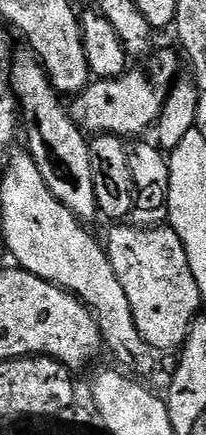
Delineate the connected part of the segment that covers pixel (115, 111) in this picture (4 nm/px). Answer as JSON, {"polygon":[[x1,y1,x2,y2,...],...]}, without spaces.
{"polygon":[[156,49,150,55,151,78,135,68,128,69,126,74,119,78,105,78,92,81,79,94,74,95,69,109,71,119,79,125,79,129,88,135,118,134,127,140,132,136,143,136,150,131,167,98,167,92,173,83,180,77,179,58,171,50]]}

